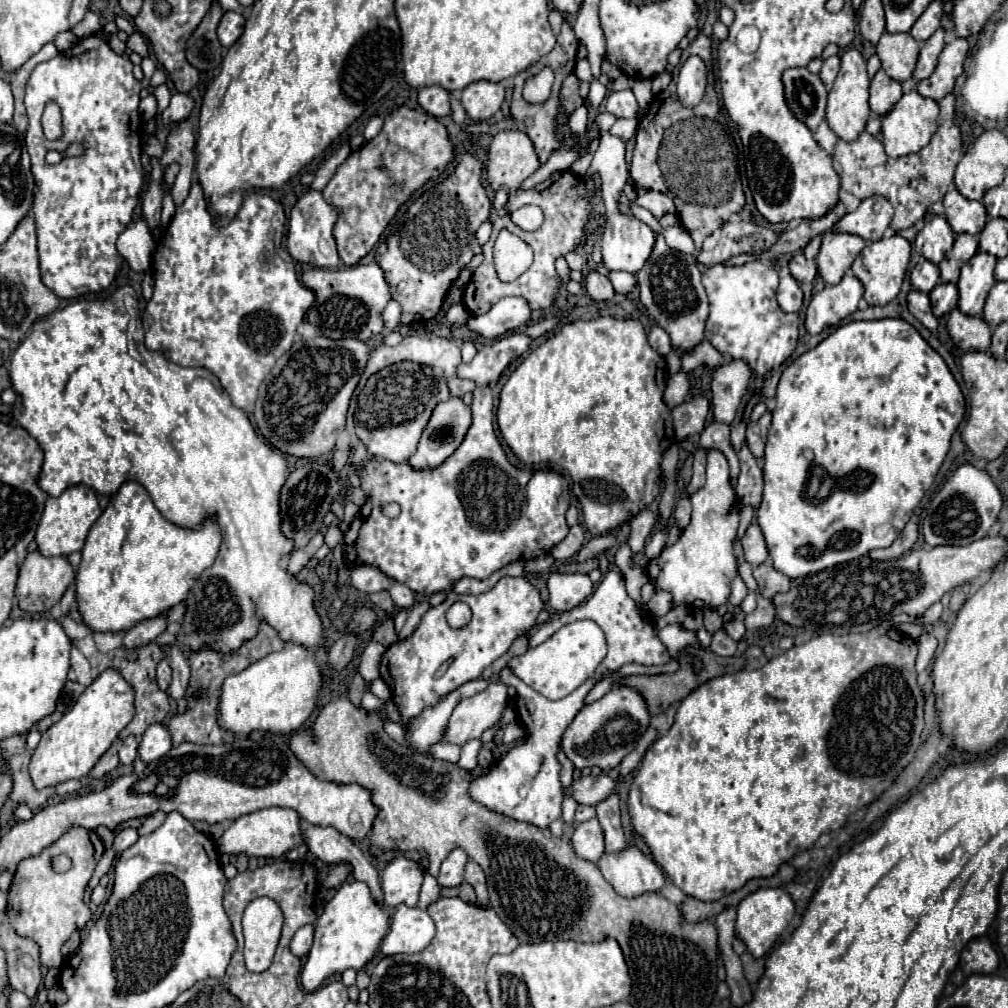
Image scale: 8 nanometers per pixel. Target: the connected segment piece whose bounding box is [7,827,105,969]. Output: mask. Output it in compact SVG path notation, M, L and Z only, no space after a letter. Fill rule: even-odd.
M71 827L39 855L27 857L17 865L15 883L9 889L7 903L9 923L21 937L29 937L39 945L41 965L47 969L59 969L63 965L61 945L71 937L75 929L83 929L85 923L91 919L91 911L83 903L83 891L103 851L105 847L95 831ZM61 853L69 855L69 859L73 861L73 867L67 873L55 873L51 869L51 857Z

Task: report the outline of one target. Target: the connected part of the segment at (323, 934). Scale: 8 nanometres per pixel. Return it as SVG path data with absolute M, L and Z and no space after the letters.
M363 881L343 883L335 897L325 905L323 915L315 923L315 943L309 951L309 959L301 971L301 981L307 991L315 991L329 975L343 973L345 969L363 969L375 955L385 933L389 931L389 911L377 903L371 889Z

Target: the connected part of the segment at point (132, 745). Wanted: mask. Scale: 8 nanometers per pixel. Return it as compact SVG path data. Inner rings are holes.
M129 735L127 739L123 739L121 749L119 749L119 761L125 763L125 765L133 763L135 757L137 757L137 747L139 747L139 743L137 743L137 739L133 735Z

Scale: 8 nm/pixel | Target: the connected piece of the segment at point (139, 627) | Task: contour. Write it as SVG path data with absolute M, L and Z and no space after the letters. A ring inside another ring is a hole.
M167 611L167 613L161 613L161 615L157 615L157 617L139 621L135 627L131 627L131 629L125 633L123 645L133 649L133 647L147 645L147 643L151 643L153 639L157 639L157 637L165 631L165 627L167 627L167 615L169 615L169 611Z

